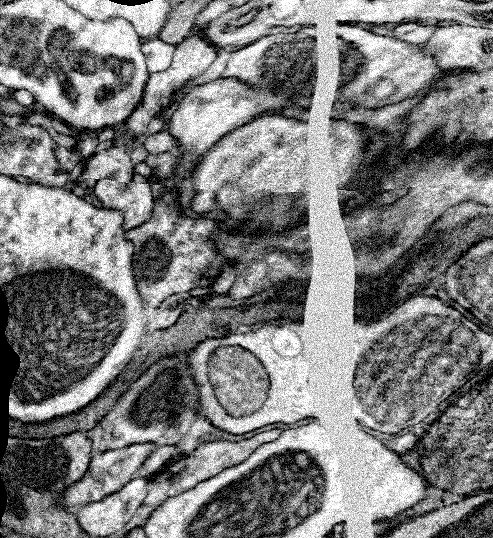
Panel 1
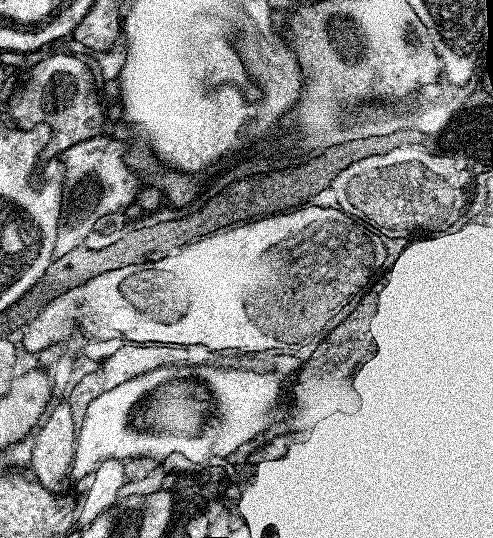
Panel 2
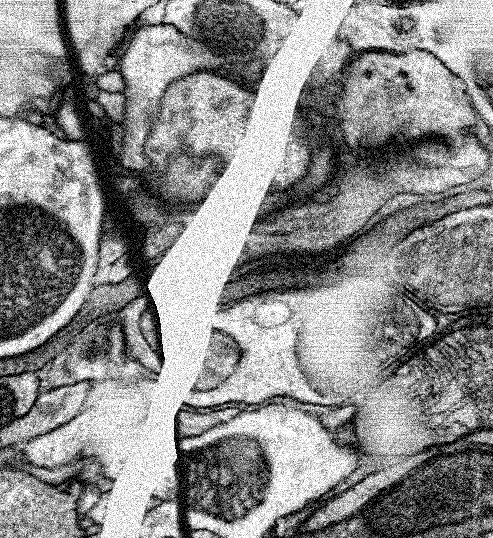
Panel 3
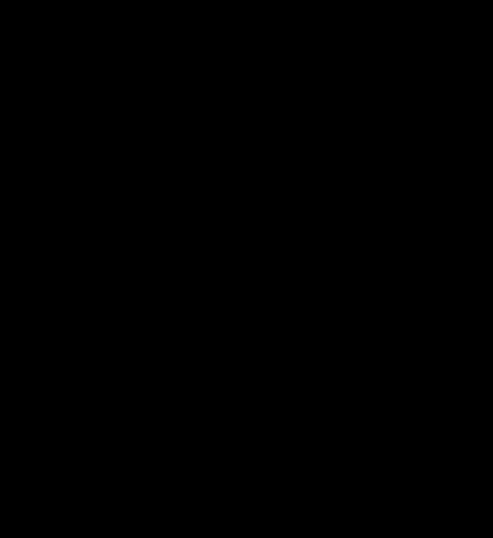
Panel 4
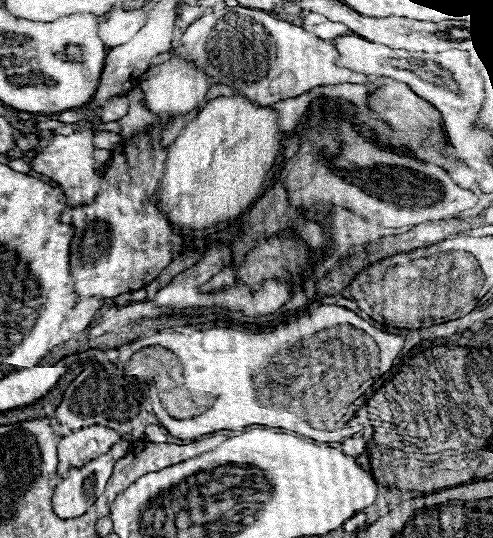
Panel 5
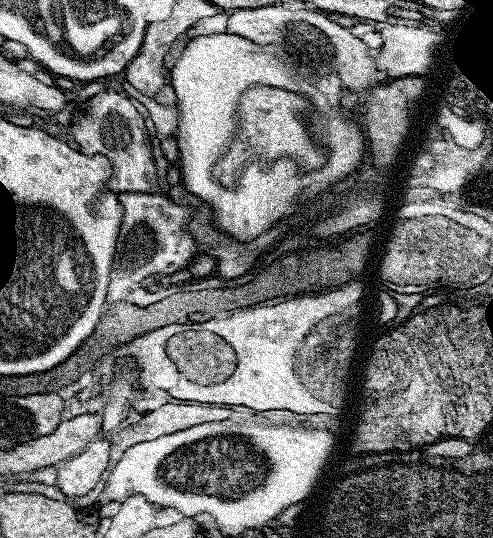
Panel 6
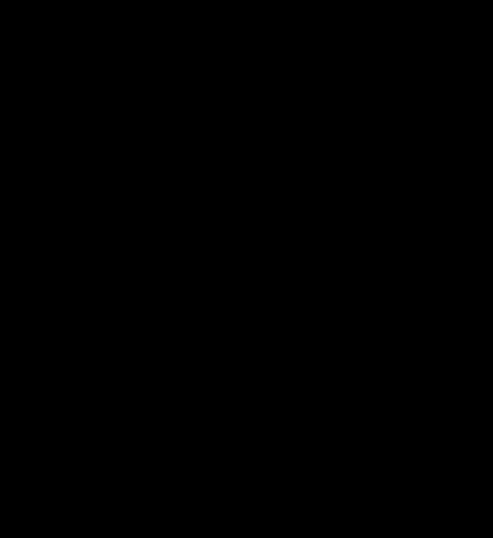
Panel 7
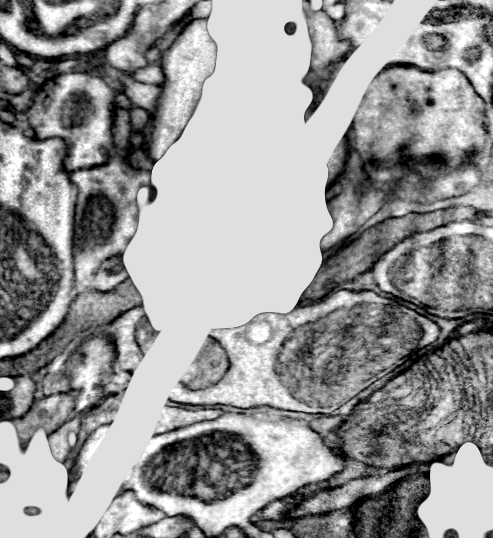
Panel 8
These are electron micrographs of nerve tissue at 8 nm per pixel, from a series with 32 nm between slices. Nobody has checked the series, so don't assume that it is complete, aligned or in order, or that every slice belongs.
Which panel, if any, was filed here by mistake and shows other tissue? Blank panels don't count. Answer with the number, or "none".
none

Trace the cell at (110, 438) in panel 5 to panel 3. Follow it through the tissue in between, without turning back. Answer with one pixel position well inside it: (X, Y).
(55, 407)

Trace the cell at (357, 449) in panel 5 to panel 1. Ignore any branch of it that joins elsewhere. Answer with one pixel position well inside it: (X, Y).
(399, 446)

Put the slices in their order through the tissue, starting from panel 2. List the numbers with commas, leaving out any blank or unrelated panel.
2, 6, 8, 3, 1, 5

